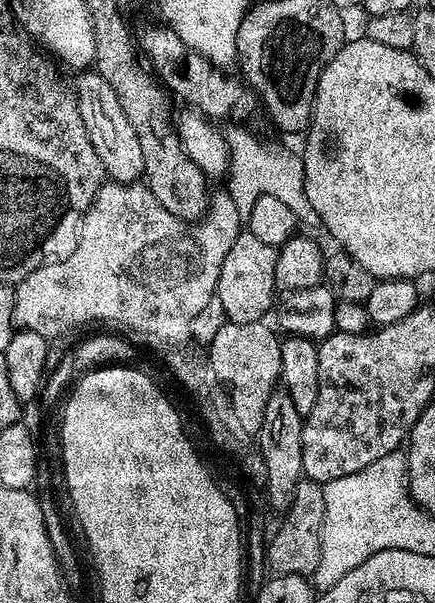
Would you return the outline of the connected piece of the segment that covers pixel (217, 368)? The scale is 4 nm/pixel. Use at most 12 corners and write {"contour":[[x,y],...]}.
{"contour":[[228,321],[208,346],[233,423],[251,437],[282,378],[266,321]]}

